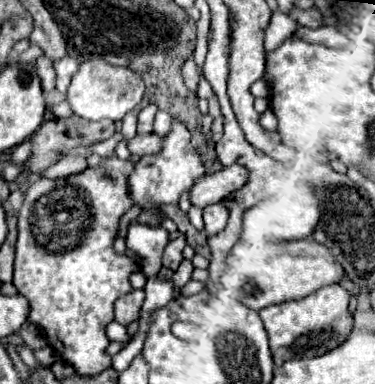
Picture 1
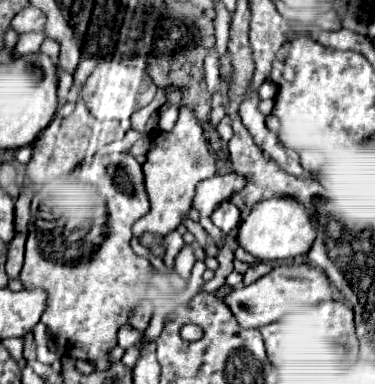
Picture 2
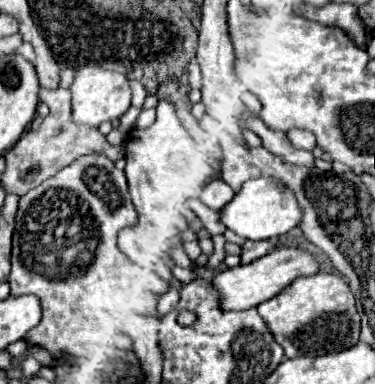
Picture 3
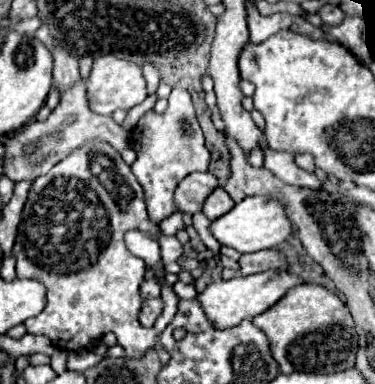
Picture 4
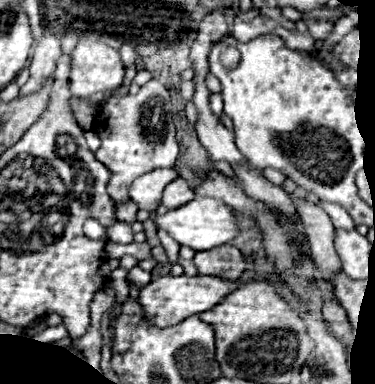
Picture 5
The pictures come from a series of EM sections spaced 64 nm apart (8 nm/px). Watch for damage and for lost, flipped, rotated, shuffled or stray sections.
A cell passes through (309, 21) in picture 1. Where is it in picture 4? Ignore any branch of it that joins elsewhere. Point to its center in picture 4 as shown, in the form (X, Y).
(332, 16)

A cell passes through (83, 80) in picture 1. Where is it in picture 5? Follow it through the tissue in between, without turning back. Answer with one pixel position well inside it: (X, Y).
(94, 66)

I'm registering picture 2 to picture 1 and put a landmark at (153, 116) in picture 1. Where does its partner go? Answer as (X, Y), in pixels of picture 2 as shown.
(164, 117)

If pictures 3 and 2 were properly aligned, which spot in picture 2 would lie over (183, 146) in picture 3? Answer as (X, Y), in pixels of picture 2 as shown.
(200, 144)

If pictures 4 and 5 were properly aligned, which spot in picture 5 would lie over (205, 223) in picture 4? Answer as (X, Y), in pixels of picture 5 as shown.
(163, 216)

